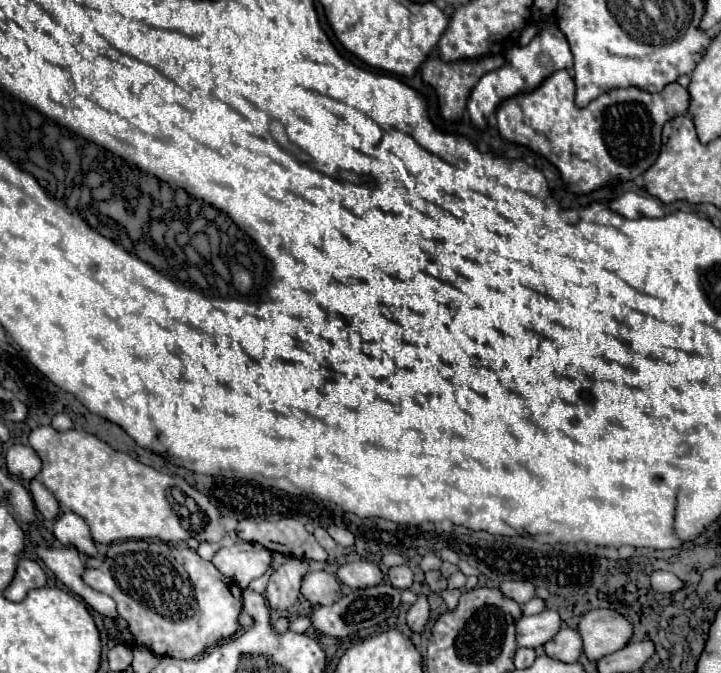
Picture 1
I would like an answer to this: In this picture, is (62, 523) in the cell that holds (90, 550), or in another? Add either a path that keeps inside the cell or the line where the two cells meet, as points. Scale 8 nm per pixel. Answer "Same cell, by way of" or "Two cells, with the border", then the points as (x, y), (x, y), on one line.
Same cell, by way of (66, 531)

